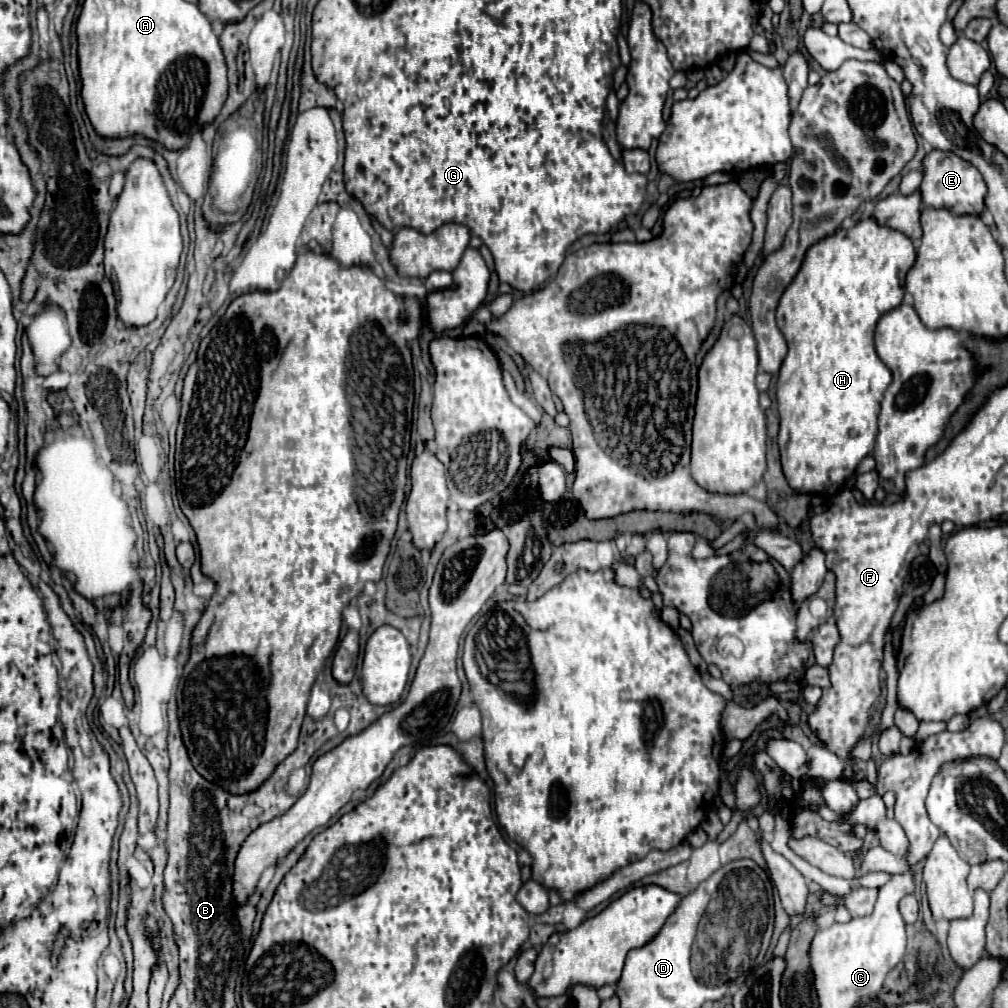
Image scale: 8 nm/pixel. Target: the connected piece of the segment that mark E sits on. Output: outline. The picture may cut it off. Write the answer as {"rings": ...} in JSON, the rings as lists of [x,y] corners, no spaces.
{"rings":[[[932,150],[924,156],[922,168],[924,168],[924,180],[920,186],[920,194],[924,206],[948,208],[954,214],[974,214],[974,216],[978,216],[984,210],[986,184],[980,172],[970,162],[958,158],[954,152]]]}

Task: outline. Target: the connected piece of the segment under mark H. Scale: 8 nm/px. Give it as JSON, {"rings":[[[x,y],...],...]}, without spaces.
{"rings":[[[868,218],[850,230],[838,230],[814,244],[806,252],[800,272],[782,294],[776,320],[788,342],[788,354],[782,360],[776,382],[780,414],[778,448],[782,472],[794,492],[816,494],[822,498],[840,494],[862,458],[872,452],[878,434],[880,402],[884,390],[892,382],[890,370],[876,356],[874,328],[884,312],[902,302],[904,278],[914,260],[916,250],[904,234]]]}

